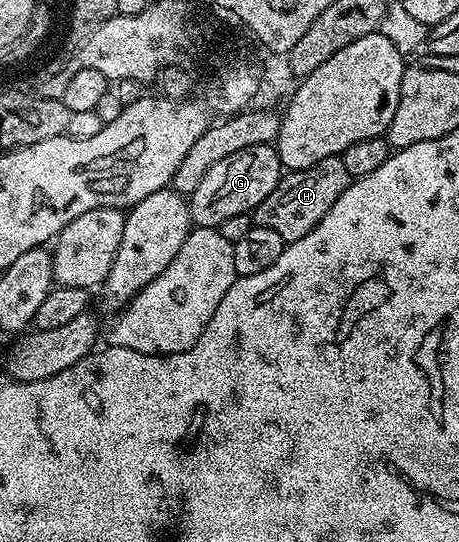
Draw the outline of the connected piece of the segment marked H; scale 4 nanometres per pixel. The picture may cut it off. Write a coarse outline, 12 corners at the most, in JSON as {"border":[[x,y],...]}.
{"border":[[341,156],[281,174],[252,212],[285,244],[306,237],[353,177]]}

